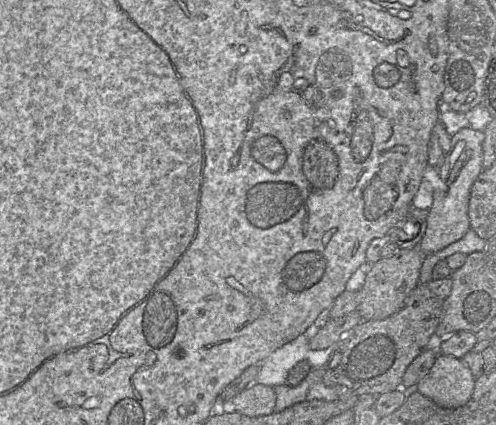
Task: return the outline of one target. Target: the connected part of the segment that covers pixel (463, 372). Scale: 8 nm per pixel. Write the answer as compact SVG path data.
M439 355L431 371L414 389L442 408L456 409L469 401L475 381L461 359Z

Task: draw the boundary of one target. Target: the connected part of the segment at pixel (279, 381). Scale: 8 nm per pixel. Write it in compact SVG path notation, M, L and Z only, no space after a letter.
M314 322L303 334L270 354L260 363L259 373L251 385L282 386L287 383L289 371L301 361L307 361L311 370L322 369L329 358L330 348L310 348L310 340L321 327L320 322Z

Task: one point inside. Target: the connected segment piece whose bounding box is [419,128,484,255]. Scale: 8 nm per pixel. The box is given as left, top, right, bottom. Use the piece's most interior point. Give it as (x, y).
(447, 221)

